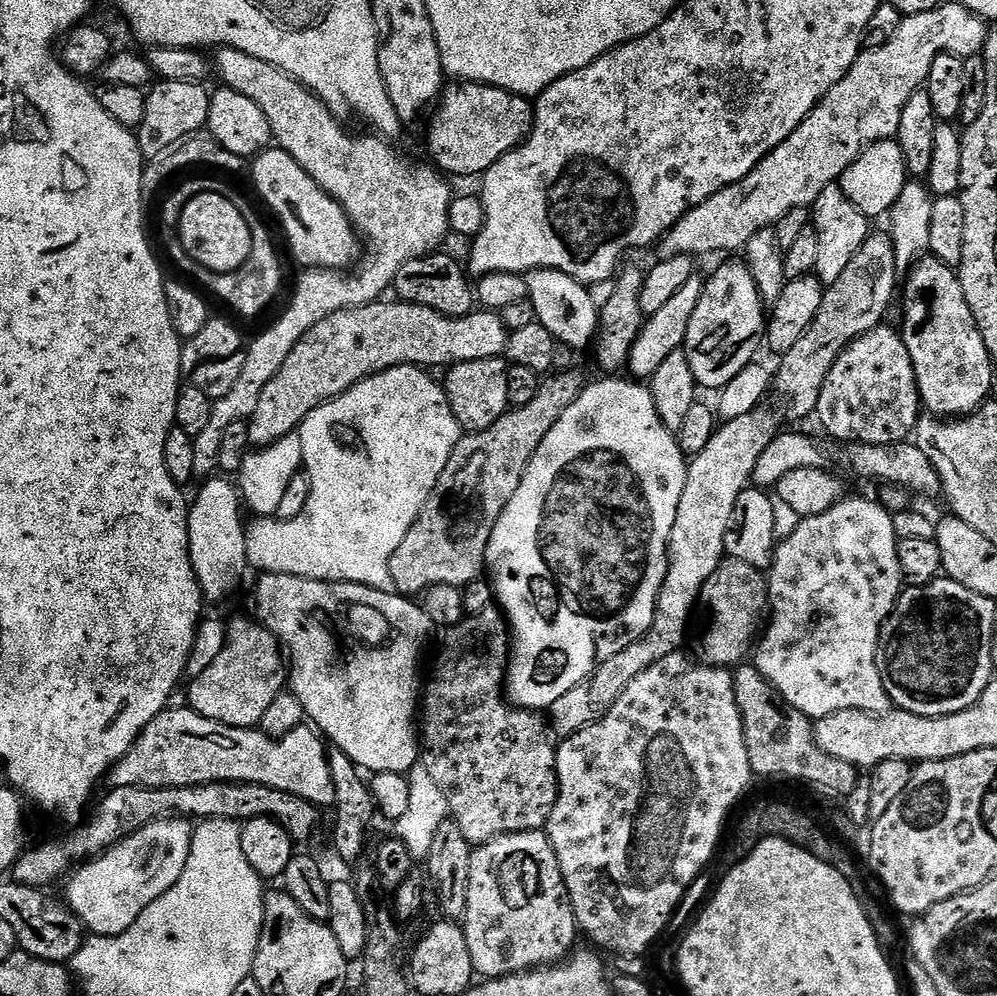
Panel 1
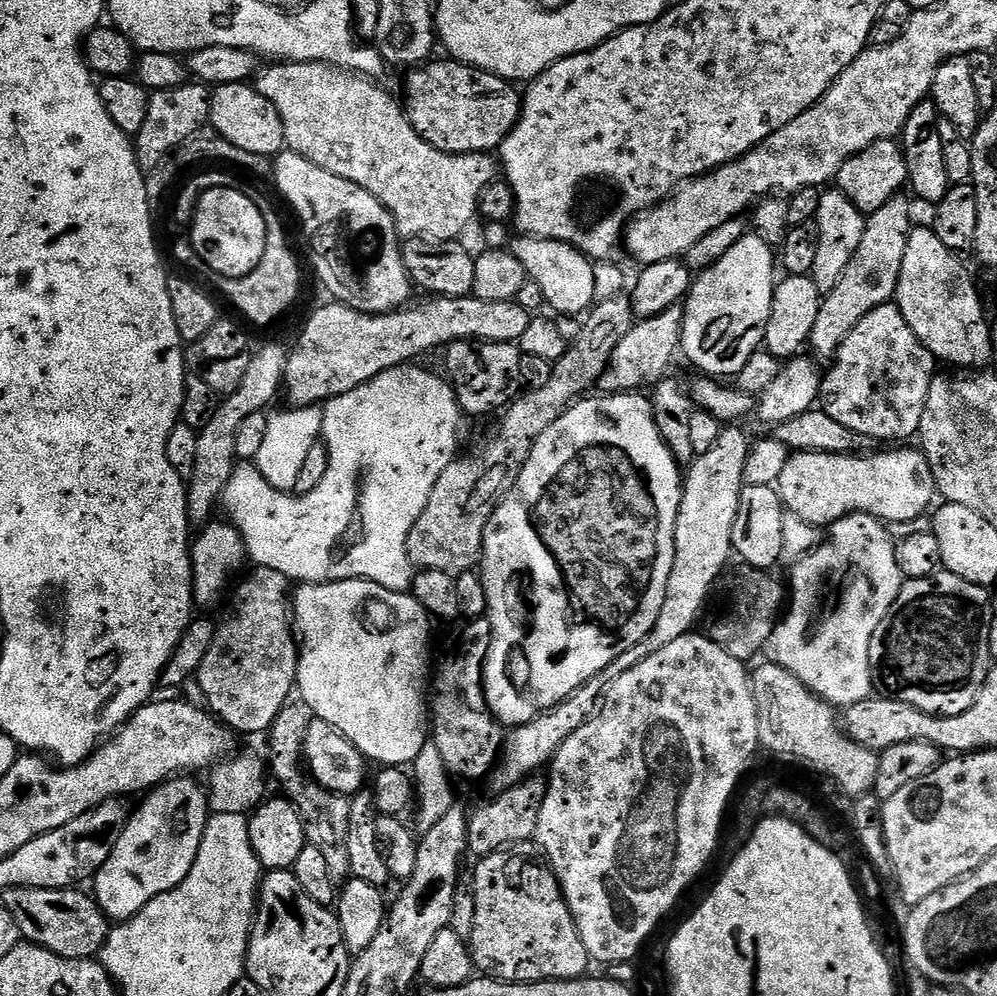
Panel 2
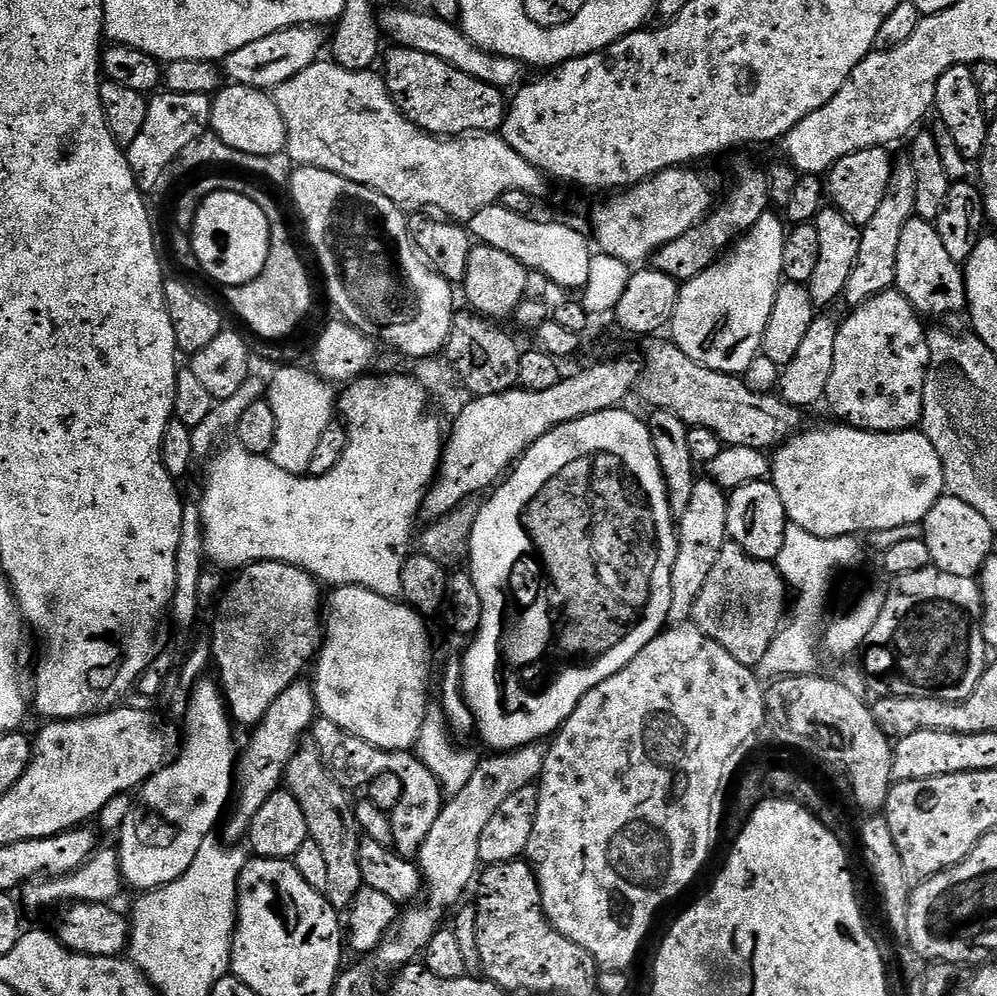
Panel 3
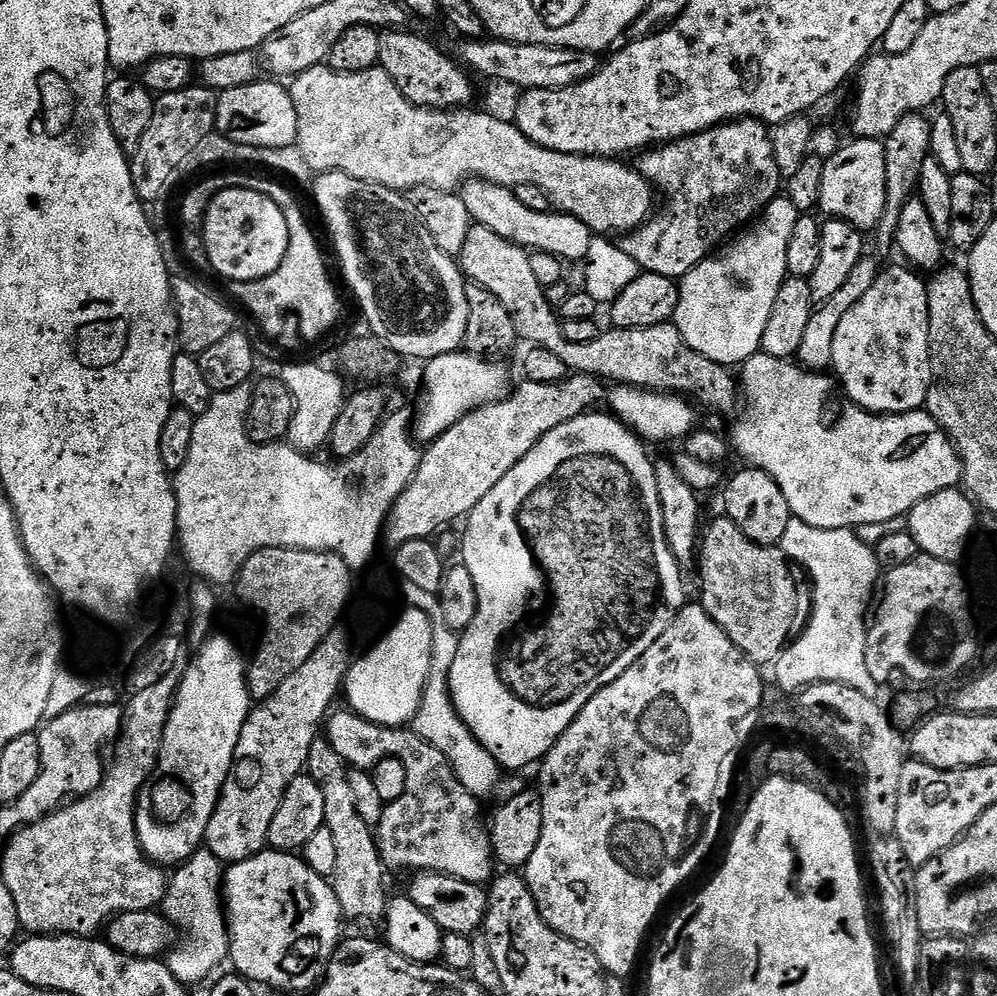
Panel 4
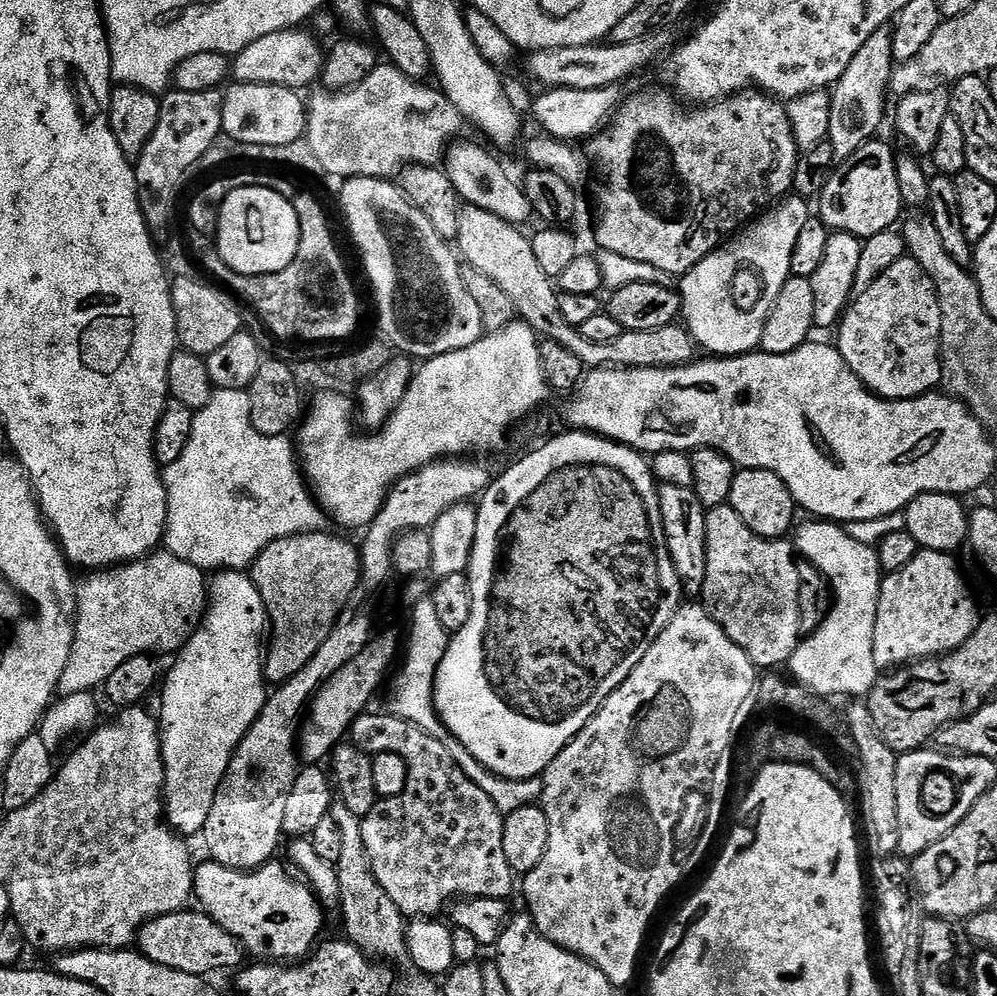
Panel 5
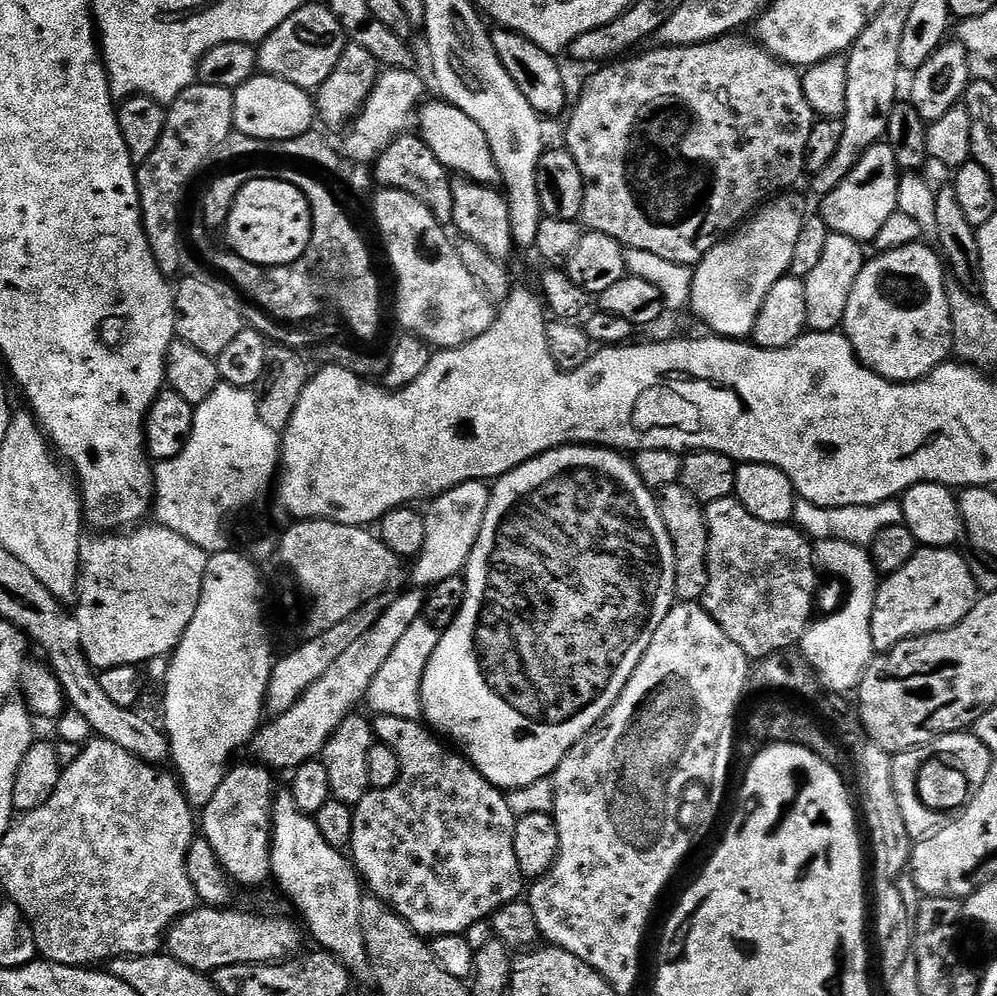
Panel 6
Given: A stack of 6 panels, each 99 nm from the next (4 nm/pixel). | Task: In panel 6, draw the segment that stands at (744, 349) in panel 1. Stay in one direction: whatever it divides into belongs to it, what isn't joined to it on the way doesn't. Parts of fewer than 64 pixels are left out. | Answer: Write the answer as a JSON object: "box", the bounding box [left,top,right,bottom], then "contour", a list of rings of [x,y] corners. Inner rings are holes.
{"box":[690,190,805,338],"contour":[[[796,190],[785,191],[769,199],[755,215],[745,220],[727,238],[721,239],[700,259],[692,274],[690,311],[708,327],[705,329],[709,333],[725,338],[751,337],[758,310],[762,310],[762,302],[766,302],[766,294],[770,294],[774,282],[789,275],[790,258],[794,258],[794,246],[798,242],[798,234],[802,234],[805,219],[803,198]]]}

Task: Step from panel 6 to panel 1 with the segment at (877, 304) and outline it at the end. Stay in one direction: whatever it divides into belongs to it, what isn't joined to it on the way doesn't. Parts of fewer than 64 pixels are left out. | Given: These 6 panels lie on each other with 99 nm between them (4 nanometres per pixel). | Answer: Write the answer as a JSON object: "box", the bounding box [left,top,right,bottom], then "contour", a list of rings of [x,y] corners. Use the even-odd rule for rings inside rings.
{"box":[814,327,922,444],"contour":[[[888,327],[875,328],[855,340],[834,362],[822,386],[814,416],[836,440],[897,444],[915,433],[922,405],[910,350],[906,350],[903,335]]]}

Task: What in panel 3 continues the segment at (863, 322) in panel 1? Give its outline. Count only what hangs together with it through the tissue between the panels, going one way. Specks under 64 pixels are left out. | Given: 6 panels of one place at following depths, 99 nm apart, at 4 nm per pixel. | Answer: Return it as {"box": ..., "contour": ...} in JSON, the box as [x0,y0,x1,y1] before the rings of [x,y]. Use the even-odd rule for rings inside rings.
{"box":[842,158,918,306],"contour":[[[907,158],[895,161],[890,182],[886,186],[886,194],[874,218],[862,226],[860,245],[858,246],[858,262],[854,262],[854,270],[850,270],[850,282],[846,282],[846,290],[842,297],[848,306],[864,304],[870,298],[889,291],[895,285],[898,270],[898,242],[902,238],[902,229],[906,222],[916,216],[918,202],[918,182],[914,178],[914,166]]]}

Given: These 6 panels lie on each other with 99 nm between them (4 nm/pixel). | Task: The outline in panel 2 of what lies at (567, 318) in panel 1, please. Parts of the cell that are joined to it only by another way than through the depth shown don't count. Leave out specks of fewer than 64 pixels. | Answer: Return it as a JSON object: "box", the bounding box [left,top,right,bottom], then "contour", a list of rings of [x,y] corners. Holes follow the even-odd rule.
{"box":[510,238,596,317],"contour":[[[535,238],[520,240],[510,246],[510,251],[518,258],[518,262],[522,262],[525,277],[538,286],[538,290],[544,296],[545,305],[549,309],[552,307],[557,317],[583,317],[596,300],[593,265],[567,245]]]}

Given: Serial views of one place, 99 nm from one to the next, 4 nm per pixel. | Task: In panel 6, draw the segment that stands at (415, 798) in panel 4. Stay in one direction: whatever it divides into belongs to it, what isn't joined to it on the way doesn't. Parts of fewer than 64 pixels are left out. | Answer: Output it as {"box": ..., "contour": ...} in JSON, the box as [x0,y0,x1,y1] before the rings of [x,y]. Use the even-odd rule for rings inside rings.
{"box":[350,716,526,938],"contour":[[[376,716],[371,721],[371,726],[373,737],[379,743],[390,746],[390,750],[394,750],[394,754],[398,754],[400,777],[398,778],[398,782],[394,782],[390,794],[381,794],[376,790],[369,791],[368,795],[362,798],[362,802],[358,802],[352,810],[354,834],[352,835],[350,845],[350,860],[361,881],[366,885],[367,891],[388,905],[418,935],[425,938],[459,936],[470,926],[487,921],[492,913],[496,912],[502,906],[506,906],[512,900],[521,899],[522,893],[526,888],[526,877],[522,874],[522,870],[518,866],[518,856],[514,854],[514,830],[516,829],[518,817],[510,810],[507,795],[490,783],[459,751],[453,750],[447,743],[437,739],[420,720]]]}

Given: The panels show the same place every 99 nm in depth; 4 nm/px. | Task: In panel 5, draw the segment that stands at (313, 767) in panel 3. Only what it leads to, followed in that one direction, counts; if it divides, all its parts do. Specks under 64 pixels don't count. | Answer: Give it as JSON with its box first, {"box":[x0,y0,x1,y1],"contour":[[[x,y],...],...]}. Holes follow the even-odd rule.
{"box":[331,802,408,965],"contour":[[[339,802],[333,803],[331,813],[338,830],[342,830],[342,858],[338,858],[336,873],[340,887],[339,909],[344,914],[343,935],[357,944],[367,956],[389,965],[405,963],[408,960],[408,930],[406,917],[394,906],[394,901],[374,878],[370,858],[366,854],[366,842],[362,842],[361,817],[356,816]]]}

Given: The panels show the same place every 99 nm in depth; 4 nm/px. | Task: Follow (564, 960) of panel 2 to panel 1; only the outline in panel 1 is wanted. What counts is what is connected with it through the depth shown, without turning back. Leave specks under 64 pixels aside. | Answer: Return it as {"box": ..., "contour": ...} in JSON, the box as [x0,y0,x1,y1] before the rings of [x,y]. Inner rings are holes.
{"box":[462,831,577,978],"contour":[[[543,831],[519,832],[499,836],[473,847],[466,906],[462,917],[466,946],[470,949],[472,971],[480,978],[513,976],[515,972],[531,972],[568,959],[577,947],[576,915],[568,901],[567,888],[547,835]]]}

